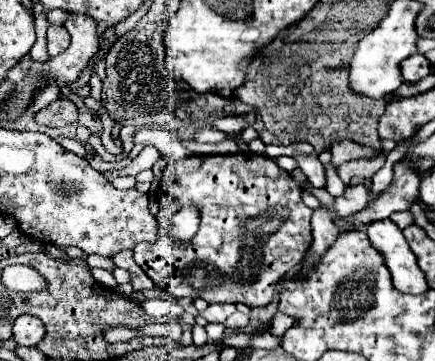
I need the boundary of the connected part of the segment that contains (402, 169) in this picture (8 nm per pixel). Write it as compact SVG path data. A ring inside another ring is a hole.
M397 162L395 164L395 176L389 184L389 188L379 194L365 210L361 210L359 214L353 214L351 218L337 218L335 226L339 228L339 232L345 230L357 230L361 224L367 226L371 222L389 218L393 212L399 210L409 210L411 202L417 198L419 194L419 172L413 170L411 164L407 162Z

